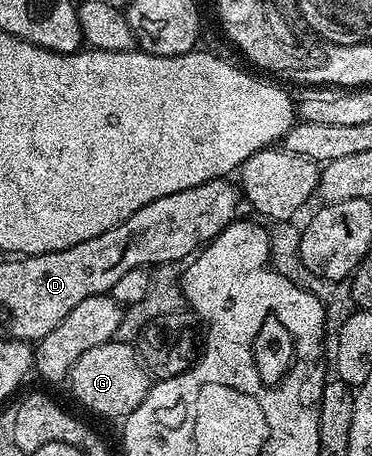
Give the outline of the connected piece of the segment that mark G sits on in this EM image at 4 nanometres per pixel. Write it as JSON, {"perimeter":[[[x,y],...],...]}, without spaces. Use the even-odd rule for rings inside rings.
{"perimeter":[[[114,339],[108,344],[93,346],[93,350],[85,350],[85,354],[81,354],[71,368],[69,377],[72,394],[89,411],[99,416],[118,418],[126,418],[130,412],[137,410],[137,406],[141,406],[141,402],[145,402],[152,383],[152,377],[144,368],[138,351],[131,344],[122,344]]]}

